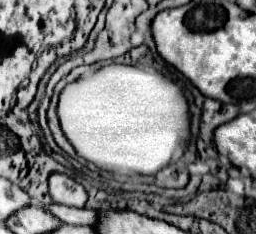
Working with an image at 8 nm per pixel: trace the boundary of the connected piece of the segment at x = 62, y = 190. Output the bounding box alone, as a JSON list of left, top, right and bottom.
[49,173,87,207]

